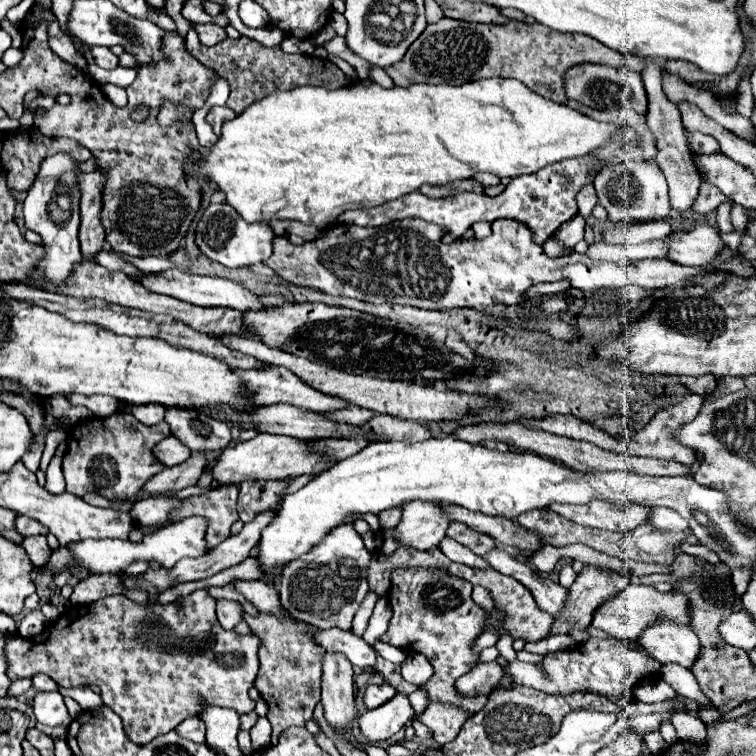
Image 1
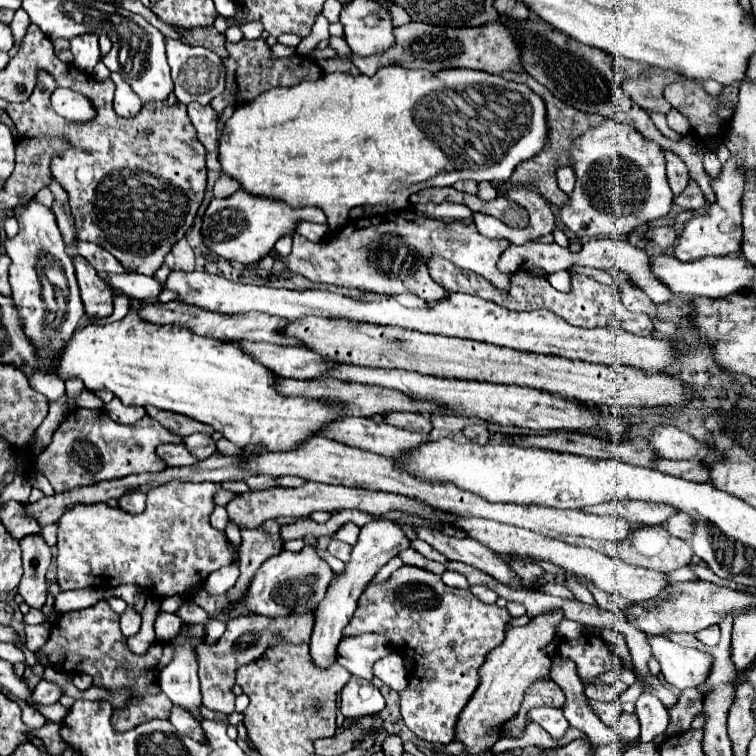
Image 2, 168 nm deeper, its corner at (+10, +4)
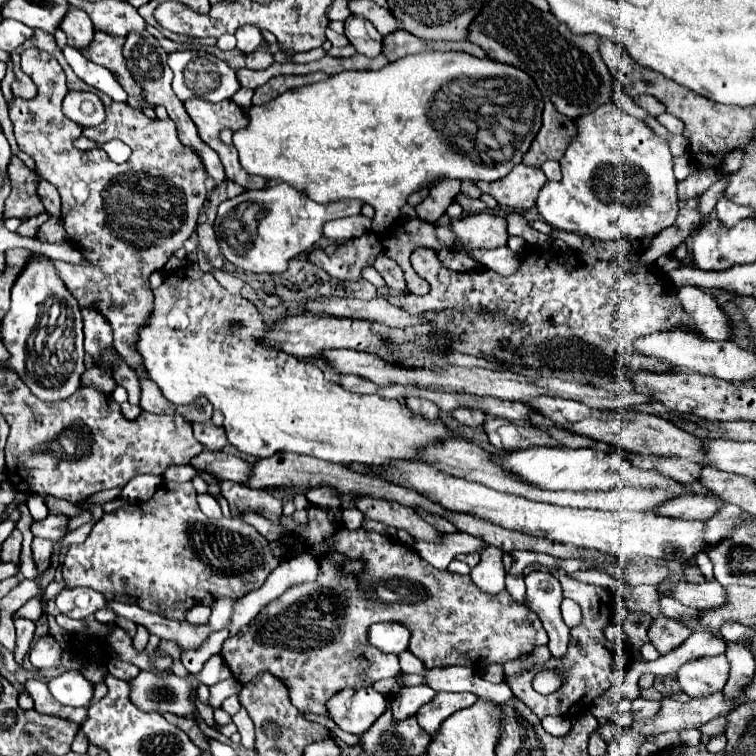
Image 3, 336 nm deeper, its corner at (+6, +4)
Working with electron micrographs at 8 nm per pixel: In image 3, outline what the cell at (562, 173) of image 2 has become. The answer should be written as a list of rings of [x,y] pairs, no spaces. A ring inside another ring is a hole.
[[[546,160],[546,162],[542,164],[542,172],[546,174],[548,180],[560,180],[560,178],[562,178],[562,174],[560,174],[560,164],[554,162],[554,160]]]

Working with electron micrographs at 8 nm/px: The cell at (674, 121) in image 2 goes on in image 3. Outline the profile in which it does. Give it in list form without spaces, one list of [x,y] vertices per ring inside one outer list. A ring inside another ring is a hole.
[[[660,114],[656,120],[658,120],[668,132],[672,132],[672,134],[682,134],[682,132],[684,132],[682,120],[678,120],[678,118],[672,116],[672,114]]]

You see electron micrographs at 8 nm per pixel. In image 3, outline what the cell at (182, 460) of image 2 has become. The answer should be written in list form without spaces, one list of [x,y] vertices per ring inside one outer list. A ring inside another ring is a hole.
[[[200,452],[194,460],[192,460],[192,466],[194,468],[206,468],[208,472],[220,476],[220,478],[226,478],[226,480],[232,480],[232,482],[238,482],[238,484],[244,484],[248,478],[250,478],[250,472],[252,472],[252,464],[238,458],[238,456],[232,456],[232,454],[224,454],[224,452]]]

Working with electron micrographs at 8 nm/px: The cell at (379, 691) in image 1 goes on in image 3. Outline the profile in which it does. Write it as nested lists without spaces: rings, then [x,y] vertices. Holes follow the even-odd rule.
[[[372,686],[344,688],[326,702],[326,708],[328,718],[334,720],[344,732],[360,736],[374,724],[378,716],[384,714],[386,698]]]

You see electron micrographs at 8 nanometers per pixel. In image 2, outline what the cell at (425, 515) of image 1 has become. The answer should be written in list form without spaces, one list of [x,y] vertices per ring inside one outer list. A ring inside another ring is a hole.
[[[372,520],[366,526],[362,526],[358,544],[352,550],[352,560],[346,564],[344,574],[336,574],[334,582],[330,584],[326,598],[314,612],[314,630],[312,630],[312,640],[310,640],[310,656],[312,662],[318,668],[330,668],[336,660],[336,646],[342,638],[342,630],[348,626],[352,620],[352,614],[358,606],[358,598],[366,584],[372,580],[372,576],[398,552],[410,548],[410,540],[406,538],[406,532],[396,520]]]

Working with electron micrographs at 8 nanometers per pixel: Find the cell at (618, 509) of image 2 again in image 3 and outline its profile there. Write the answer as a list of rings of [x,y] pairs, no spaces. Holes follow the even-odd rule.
[[[680,496],[678,500],[664,502],[658,512],[682,520],[708,520],[722,504],[722,500],[710,500],[710,496]]]

